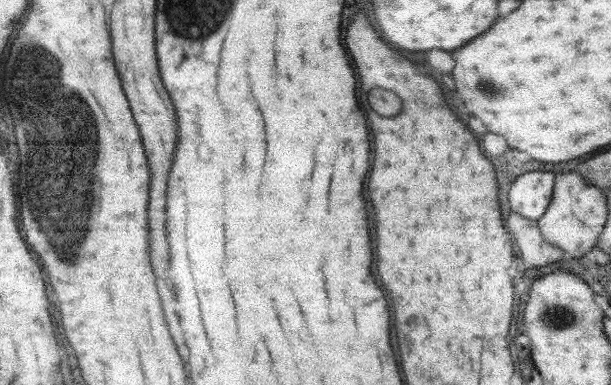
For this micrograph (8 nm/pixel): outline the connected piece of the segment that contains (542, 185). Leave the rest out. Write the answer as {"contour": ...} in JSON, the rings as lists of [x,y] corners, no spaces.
{"contour":[[[543,170],[521,174],[509,190],[510,210],[529,220],[538,221],[551,204],[555,179],[553,172]]]}

